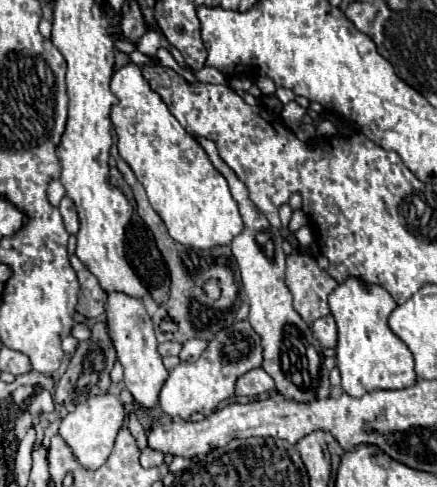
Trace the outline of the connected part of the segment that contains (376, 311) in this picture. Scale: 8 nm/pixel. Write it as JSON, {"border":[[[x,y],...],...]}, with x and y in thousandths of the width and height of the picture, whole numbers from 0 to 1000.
{"border":[[[796,567],[751,608],[751,624],[773,669],[769,752],[792,809],[824,817],[851,801],[915,801],[952,789],[943,723],[888,669],[888,649],[906,632],[906,620],[883,591]]]}

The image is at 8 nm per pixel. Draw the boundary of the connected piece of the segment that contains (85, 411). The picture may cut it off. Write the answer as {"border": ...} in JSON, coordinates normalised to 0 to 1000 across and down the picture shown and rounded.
{"border":[[[229,809],[201,817],[192,830],[178,830],[174,842],[142,862],[133,891],[151,903],[151,912],[160,912],[160,920],[169,920],[169,932],[178,936],[178,949],[188,957],[224,961],[247,945],[284,867],[288,867],[288,842],[279,821],[261,809]]]}

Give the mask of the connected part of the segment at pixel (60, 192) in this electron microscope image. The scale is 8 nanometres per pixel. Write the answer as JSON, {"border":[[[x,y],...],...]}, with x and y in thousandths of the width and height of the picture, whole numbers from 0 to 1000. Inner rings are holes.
{"border":[[[119,370],[114,374],[114,382],[110,382],[110,411],[114,411],[114,419],[124,423],[124,427],[133,427],[133,419],[137,419],[137,411],[146,407],[146,382],[137,378],[137,370]]]}

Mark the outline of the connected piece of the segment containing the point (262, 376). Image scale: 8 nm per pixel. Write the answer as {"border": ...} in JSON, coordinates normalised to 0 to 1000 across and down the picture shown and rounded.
{"border":[[[586,756],[581,764],[568,764],[563,772],[545,776],[540,813],[590,813],[604,805],[622,805],[627,797],[632,797],[632,789],[627,789],[622,772],[609,760]]]}

